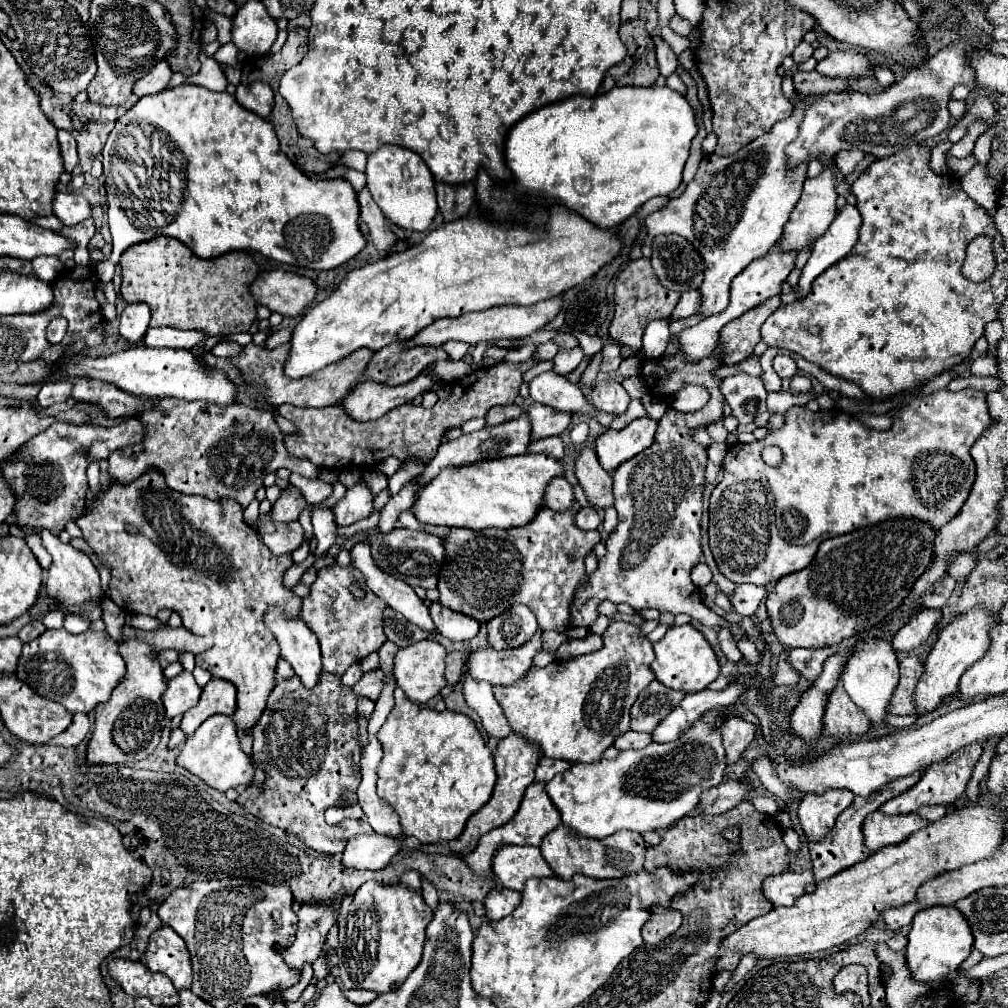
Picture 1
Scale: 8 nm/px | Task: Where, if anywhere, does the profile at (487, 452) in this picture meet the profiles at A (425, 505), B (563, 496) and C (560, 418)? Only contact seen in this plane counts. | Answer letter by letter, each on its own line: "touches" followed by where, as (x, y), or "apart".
A: touches (471, 464)
B: apart
C: touches (529, 425)

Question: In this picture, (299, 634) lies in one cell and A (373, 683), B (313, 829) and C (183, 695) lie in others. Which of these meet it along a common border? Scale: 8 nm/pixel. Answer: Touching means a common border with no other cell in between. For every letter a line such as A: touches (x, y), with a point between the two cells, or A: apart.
A: apart
B: touches (307, 686)
C: apart

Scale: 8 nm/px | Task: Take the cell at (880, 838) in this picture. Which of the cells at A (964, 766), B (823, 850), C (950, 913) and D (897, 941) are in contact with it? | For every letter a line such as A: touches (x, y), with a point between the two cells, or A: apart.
A: touches (896, 814)
B: touches (861, 830)
C: apart
D: apart

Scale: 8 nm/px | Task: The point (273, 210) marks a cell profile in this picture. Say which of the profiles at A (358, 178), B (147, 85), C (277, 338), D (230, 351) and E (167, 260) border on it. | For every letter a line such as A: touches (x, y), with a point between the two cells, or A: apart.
A: touches (350, 184)
B: touches (153, 92)
C: apart
D: apart
E: touches (184, 244)

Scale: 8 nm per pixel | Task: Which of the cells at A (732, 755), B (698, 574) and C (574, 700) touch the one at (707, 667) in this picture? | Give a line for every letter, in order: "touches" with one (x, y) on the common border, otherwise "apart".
A: apart
B: apart
C: touches (652, 662)

